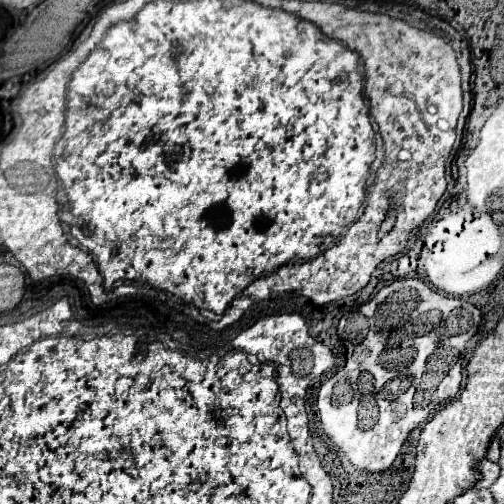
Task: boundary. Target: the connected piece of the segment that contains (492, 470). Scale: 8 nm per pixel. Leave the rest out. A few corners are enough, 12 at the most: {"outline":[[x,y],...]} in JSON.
{"outline":[[482,458],[476,464],[480,480],[474,488],[488,488],[500,474],[500,466]]}

